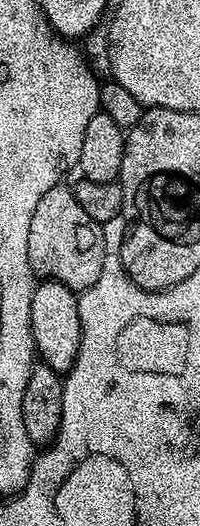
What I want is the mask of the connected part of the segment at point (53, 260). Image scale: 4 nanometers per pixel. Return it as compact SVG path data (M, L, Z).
M60 182L37 202L29 222L29 260L36 277L60 280L76 294L85 291L101 278L107 261L103 225L85 214L85 206L75 197L74 187Z

